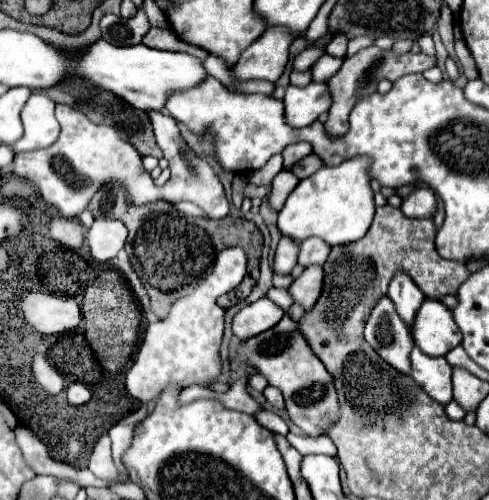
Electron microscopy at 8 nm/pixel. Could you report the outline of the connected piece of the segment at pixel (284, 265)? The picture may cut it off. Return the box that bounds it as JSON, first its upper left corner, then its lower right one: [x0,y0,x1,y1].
[274,237,300,273]

